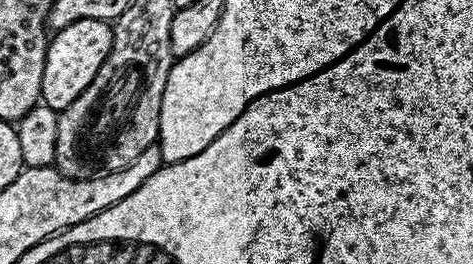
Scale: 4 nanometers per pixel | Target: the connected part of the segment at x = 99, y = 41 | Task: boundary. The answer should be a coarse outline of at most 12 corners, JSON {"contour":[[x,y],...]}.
{"contour":[[75,20],[49,38],[41,102],[68,108],[112,50],[114,27]]}

